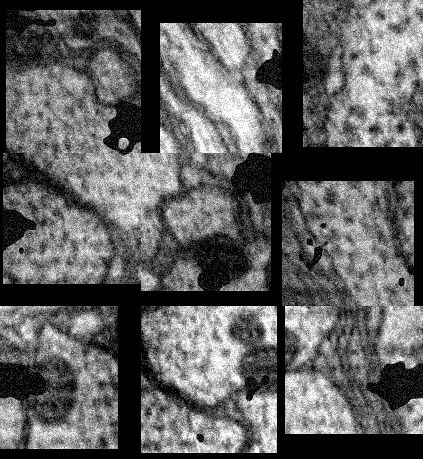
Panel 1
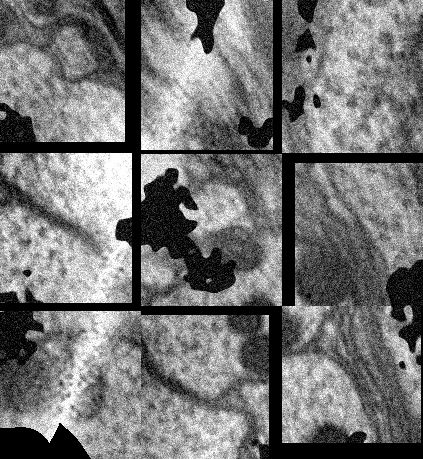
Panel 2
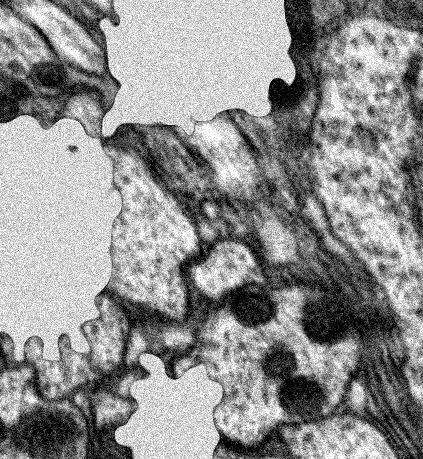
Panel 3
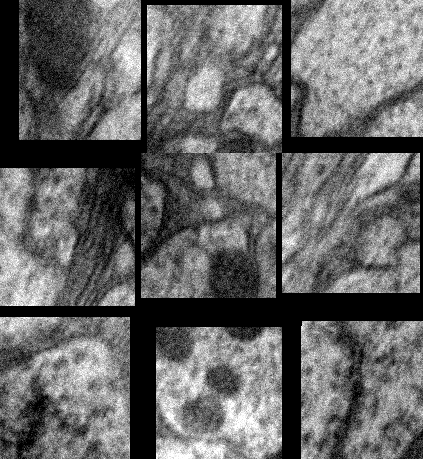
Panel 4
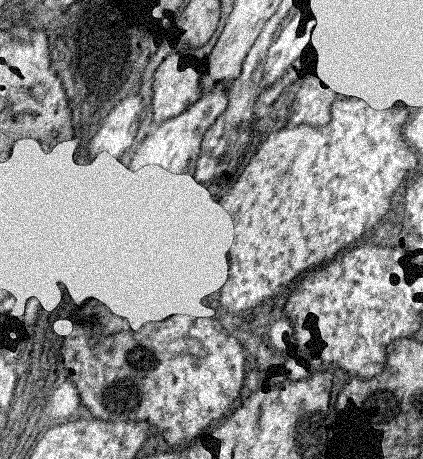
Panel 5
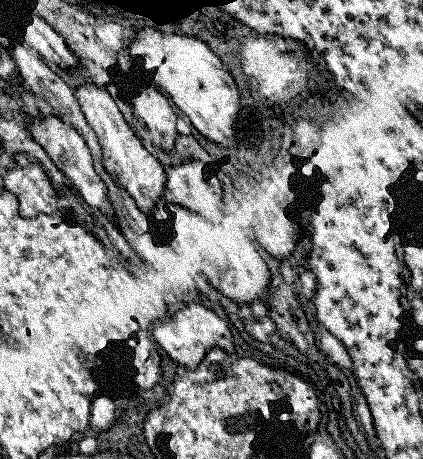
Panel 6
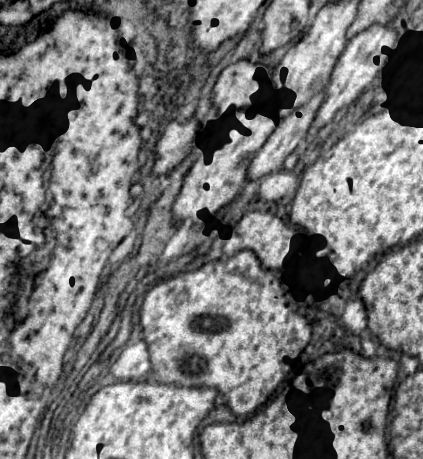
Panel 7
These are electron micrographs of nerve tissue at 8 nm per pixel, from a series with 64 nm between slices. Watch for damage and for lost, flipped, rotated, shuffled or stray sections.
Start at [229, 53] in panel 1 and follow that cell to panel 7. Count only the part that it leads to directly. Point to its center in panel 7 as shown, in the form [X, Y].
[244, 84]

